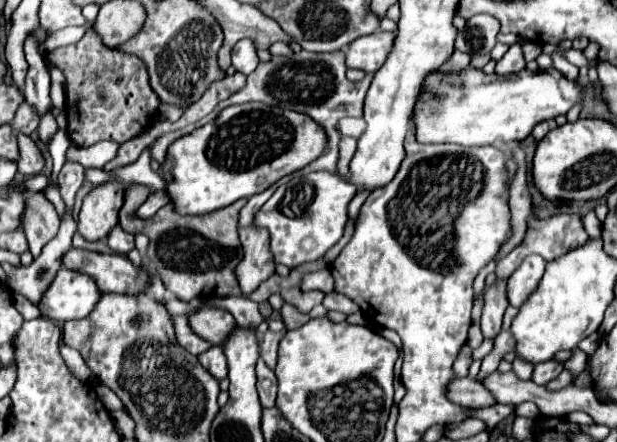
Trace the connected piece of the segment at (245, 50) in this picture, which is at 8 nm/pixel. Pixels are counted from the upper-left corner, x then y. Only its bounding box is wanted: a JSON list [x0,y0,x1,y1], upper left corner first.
[231,39,259,75]

